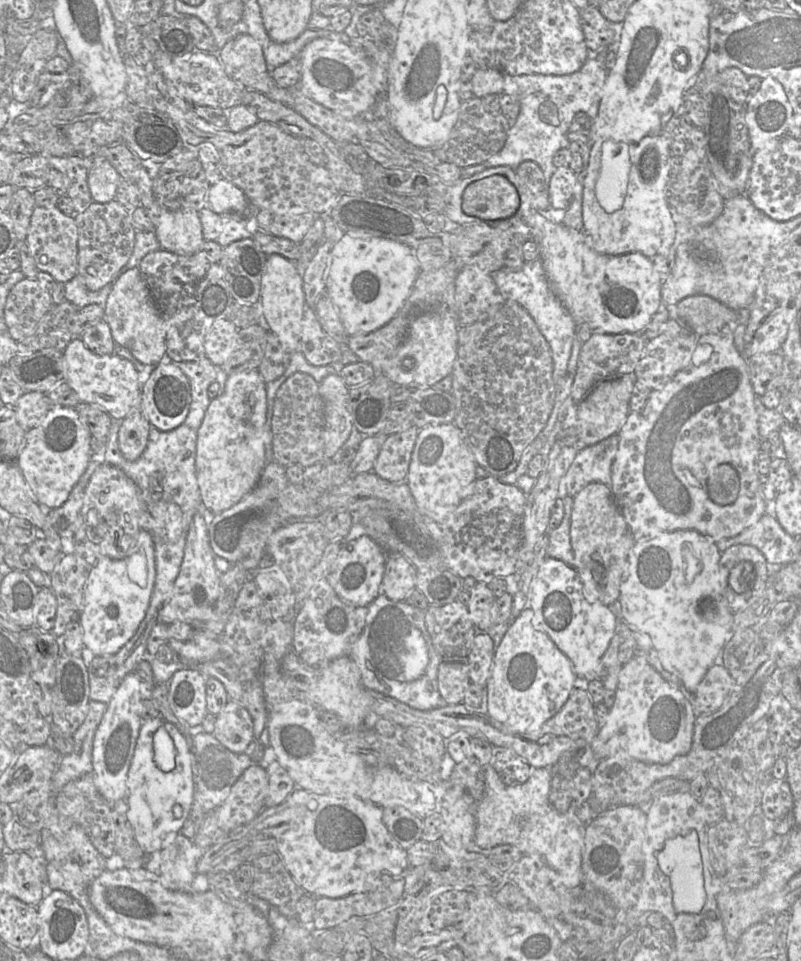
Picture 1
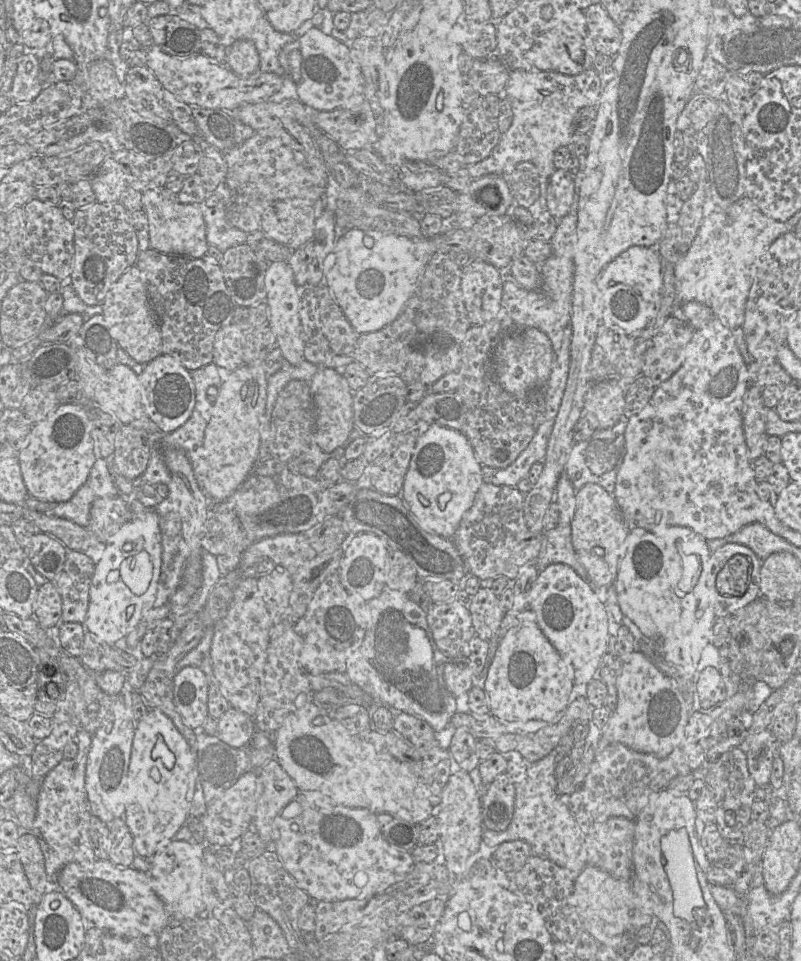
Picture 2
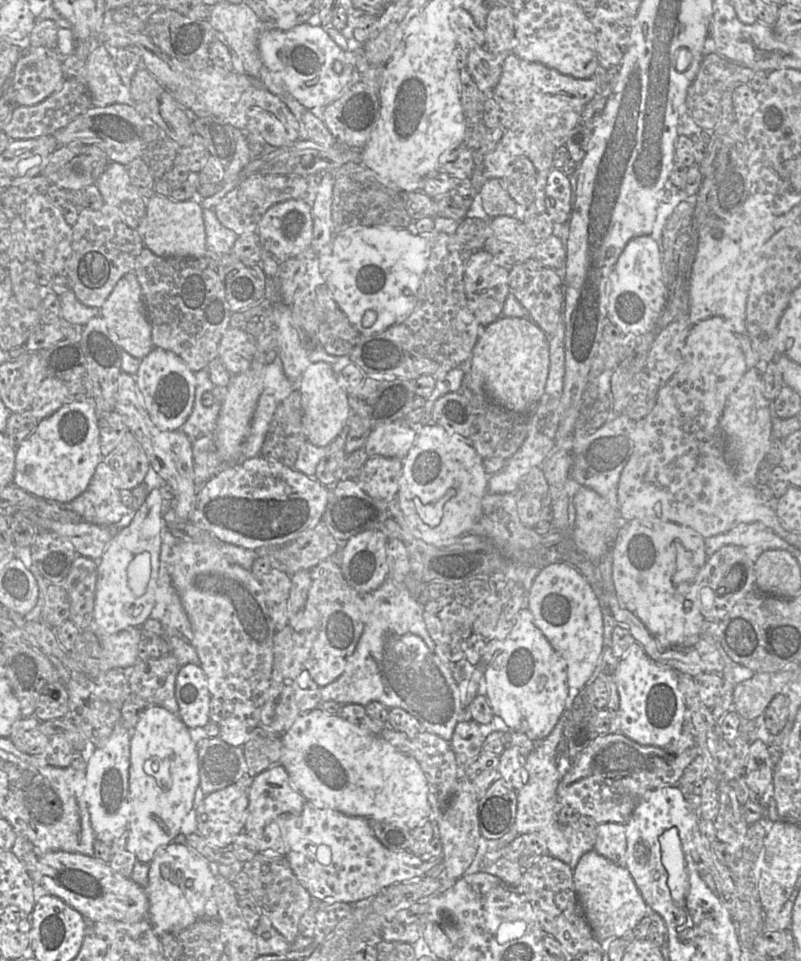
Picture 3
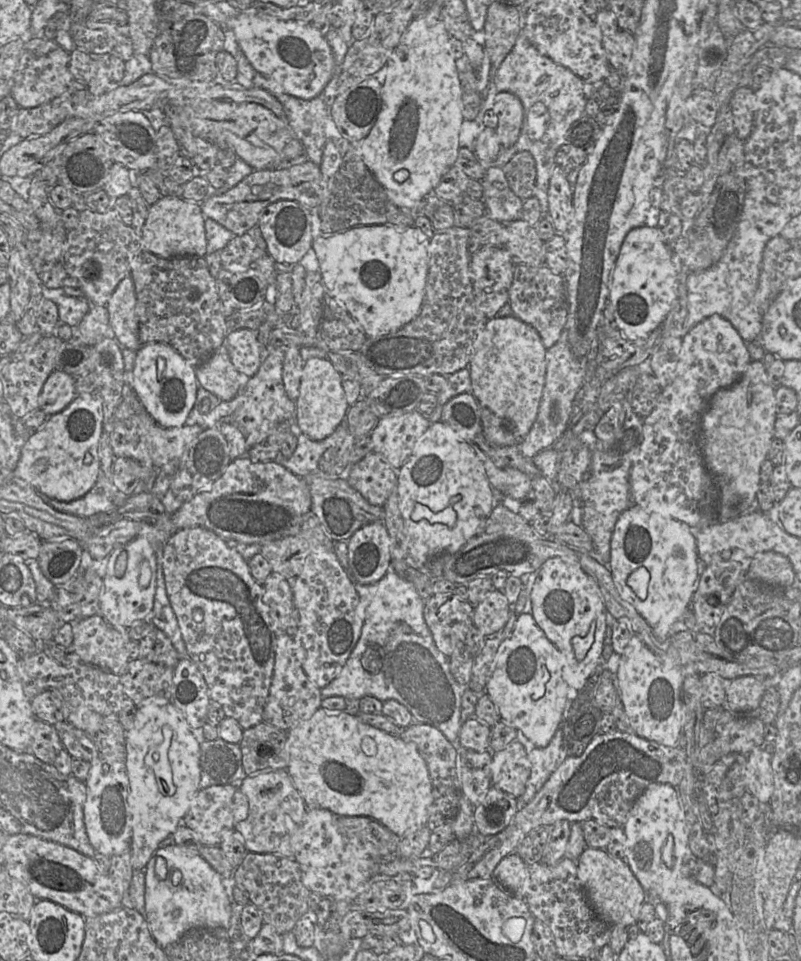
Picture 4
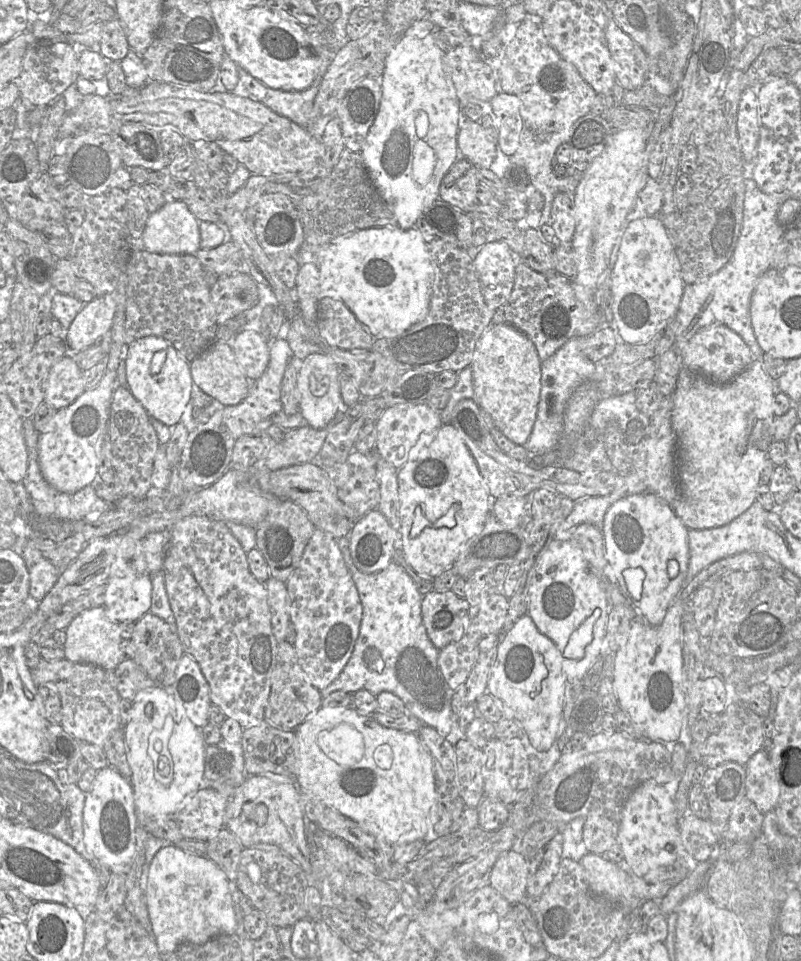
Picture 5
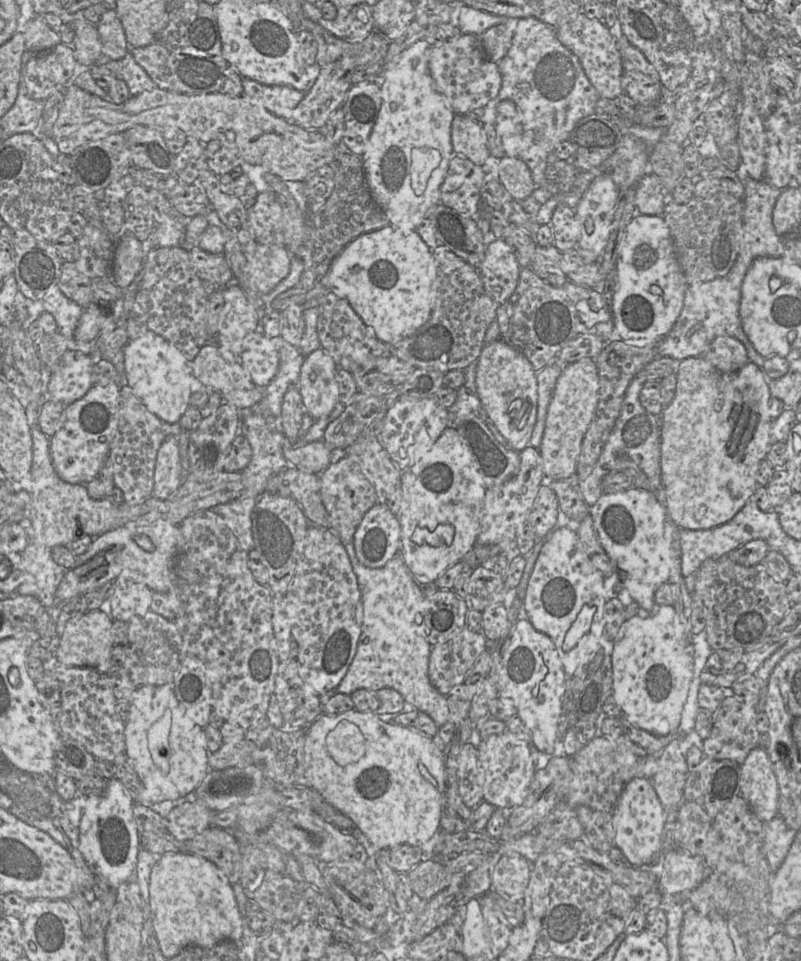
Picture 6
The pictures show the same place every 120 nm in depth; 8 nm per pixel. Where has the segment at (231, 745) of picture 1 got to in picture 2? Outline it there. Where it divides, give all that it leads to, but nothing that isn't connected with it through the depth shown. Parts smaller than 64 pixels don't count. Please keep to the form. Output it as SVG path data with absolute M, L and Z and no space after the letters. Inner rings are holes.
M231 706L218 719L217 726L218 738L233 748L248 747L257 732L254 717Z

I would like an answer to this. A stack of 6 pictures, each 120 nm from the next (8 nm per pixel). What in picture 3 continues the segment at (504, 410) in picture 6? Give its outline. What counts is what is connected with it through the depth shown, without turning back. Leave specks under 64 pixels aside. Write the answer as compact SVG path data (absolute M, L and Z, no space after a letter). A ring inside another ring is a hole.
M500 316L483 329L470 357L471 373L477 375L487 395L520 415L529 415L537 407L545 390L549 366L547 337L530 318Z

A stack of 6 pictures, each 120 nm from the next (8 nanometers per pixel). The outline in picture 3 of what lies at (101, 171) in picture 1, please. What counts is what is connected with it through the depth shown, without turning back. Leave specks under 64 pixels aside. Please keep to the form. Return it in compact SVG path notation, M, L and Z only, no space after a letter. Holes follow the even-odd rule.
M109 162L96 181L105 204L110 206L119 206L126 200L130 185L127 167L117 162Z

